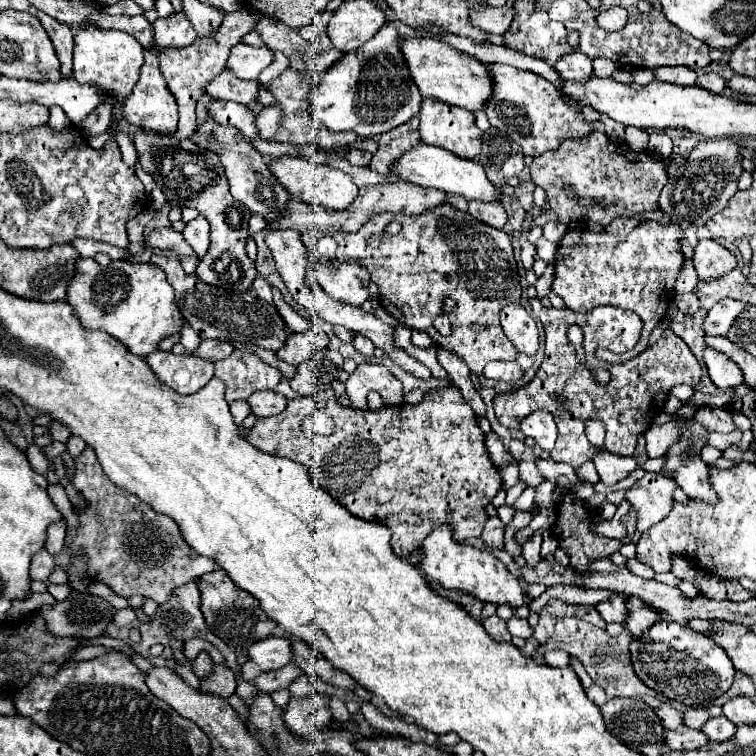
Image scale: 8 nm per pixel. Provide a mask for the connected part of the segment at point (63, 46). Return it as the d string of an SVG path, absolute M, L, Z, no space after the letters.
M40 12L35 13L40 20L44 30L48 32L52 44L54 44L54 50L56 50L56 56L60 60L60 72L62 72L62 78L68 78L72 76L72 52L74 52L74 32L70 30L70 26L64 26L62 22L56 22L52 20L50 16Z

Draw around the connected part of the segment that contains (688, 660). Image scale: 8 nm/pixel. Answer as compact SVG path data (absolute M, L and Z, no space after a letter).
M666 620L656 622L648 632L632 638L630 660L636 676L648 688L684 706L704 706L720 698L732 686L736 674L726 652L720 652L708 636Z

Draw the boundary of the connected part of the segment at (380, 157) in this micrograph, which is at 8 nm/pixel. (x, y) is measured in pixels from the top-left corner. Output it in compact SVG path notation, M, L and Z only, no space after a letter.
M414 116L408 124L394 128L392 132L386 132L384 136L380 136L378 148L372 154L370 160L370 168L374 172L384 174L386 168L392 164L392 160L396 160L402 152L414 148L416 144L420 144L420 132L418 132L418 116Z

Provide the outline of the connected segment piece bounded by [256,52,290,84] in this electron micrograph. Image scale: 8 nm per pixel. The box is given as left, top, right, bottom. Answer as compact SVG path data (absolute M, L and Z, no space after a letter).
M274 52L274 62L256 78L260 84L266 84L266 82L270 82L270 80L274 80L274 78L278 78L286 68L288 68L288 58L282 54L282 52Z

